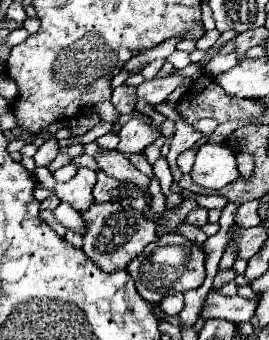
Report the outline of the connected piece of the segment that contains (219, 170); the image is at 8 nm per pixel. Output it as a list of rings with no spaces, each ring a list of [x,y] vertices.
[[[203,144],[193,164],[193,182],[211,190],[219,190],[239,178],[235,154],[227,144]]]

